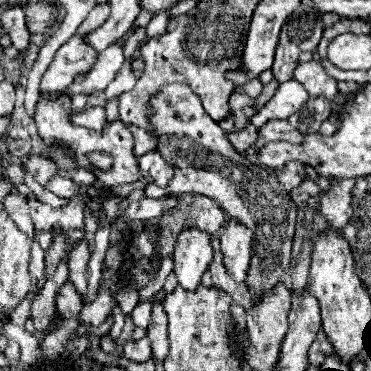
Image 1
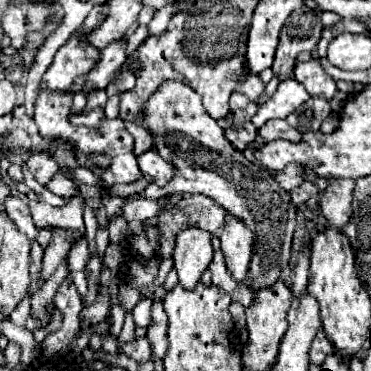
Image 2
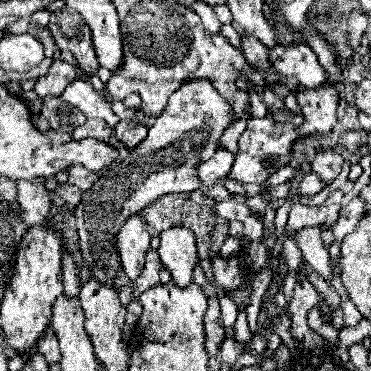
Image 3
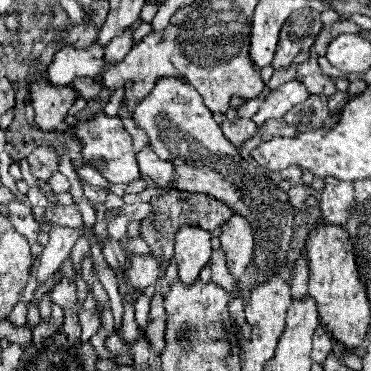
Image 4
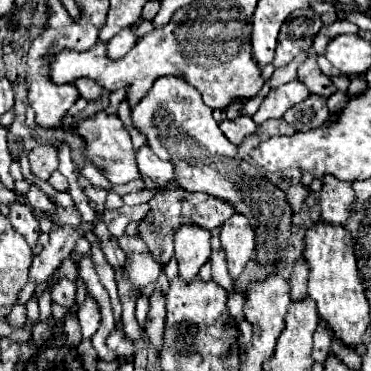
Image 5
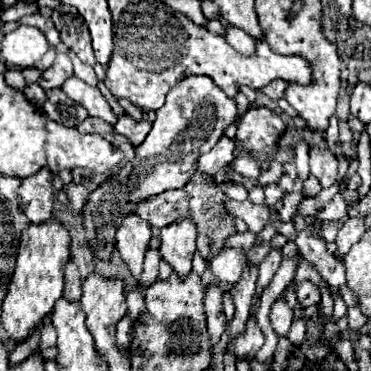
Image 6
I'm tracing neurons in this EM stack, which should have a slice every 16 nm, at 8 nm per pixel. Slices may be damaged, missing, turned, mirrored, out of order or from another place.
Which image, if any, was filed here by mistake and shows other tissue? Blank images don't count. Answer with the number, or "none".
none

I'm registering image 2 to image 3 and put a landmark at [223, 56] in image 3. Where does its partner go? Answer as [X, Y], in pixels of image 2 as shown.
[147, 56]

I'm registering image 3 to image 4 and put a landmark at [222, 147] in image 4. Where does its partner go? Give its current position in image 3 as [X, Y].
[148, 147]

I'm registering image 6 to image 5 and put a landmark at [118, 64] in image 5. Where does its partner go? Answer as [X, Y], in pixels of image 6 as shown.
[246, 63]

